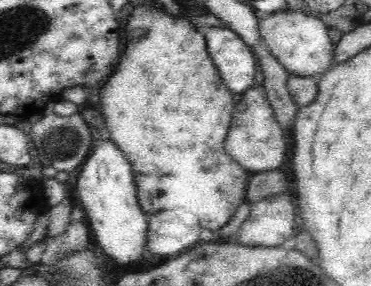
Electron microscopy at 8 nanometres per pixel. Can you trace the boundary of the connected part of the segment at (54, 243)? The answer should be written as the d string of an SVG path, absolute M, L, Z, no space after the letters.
M86 219L82 222L71 221L66 231L58 237L46 237L46 251L39 263L46 266L54 265L62 257L70 257L90 245L90 229Z

